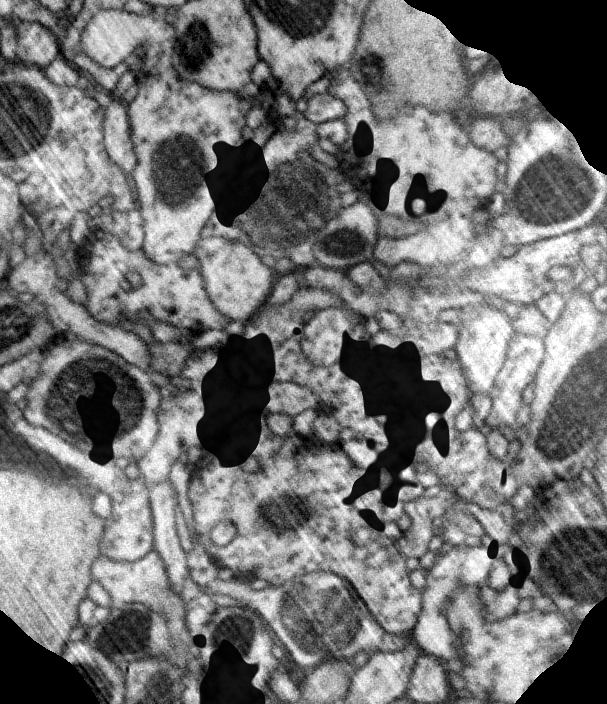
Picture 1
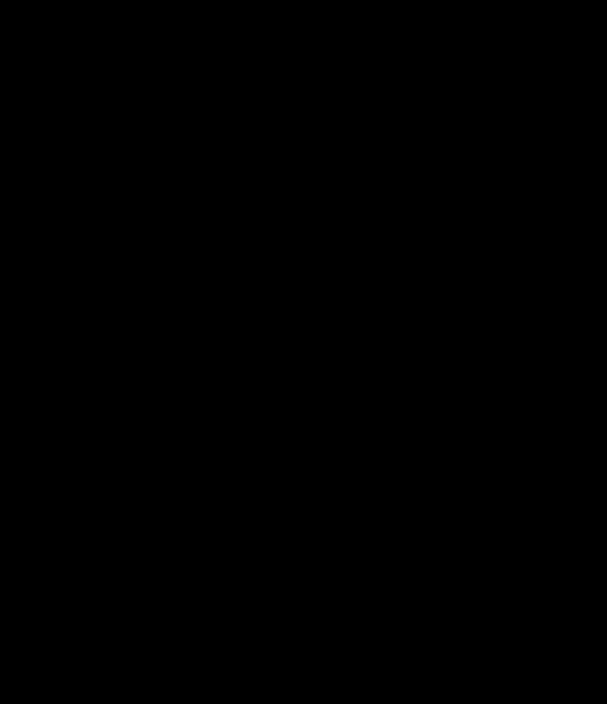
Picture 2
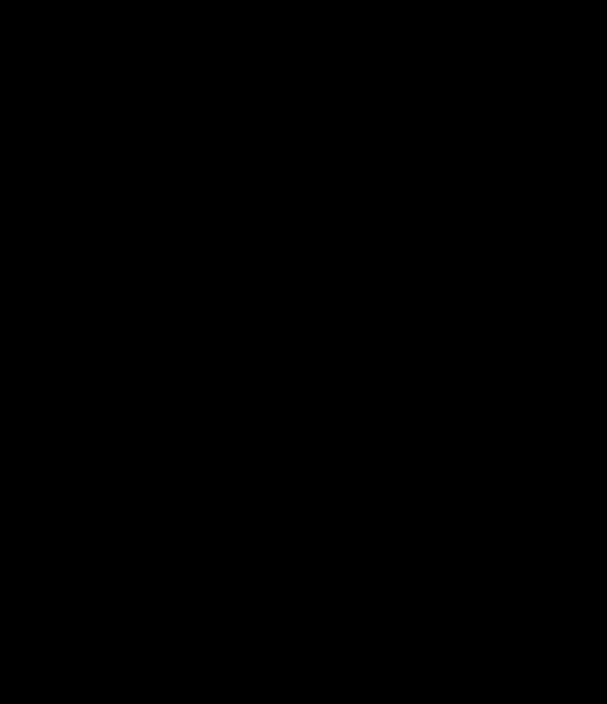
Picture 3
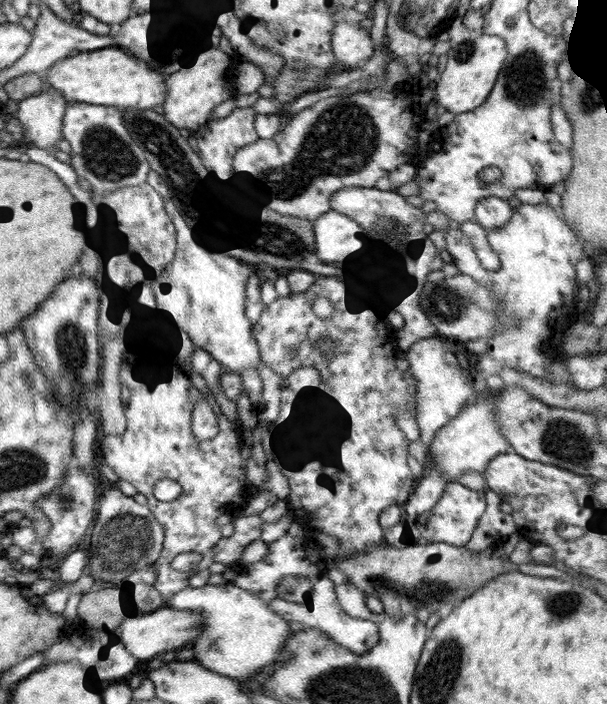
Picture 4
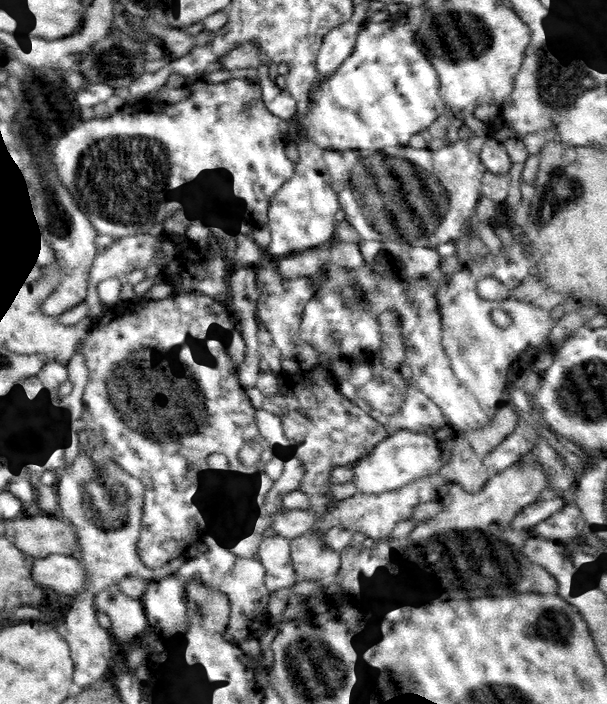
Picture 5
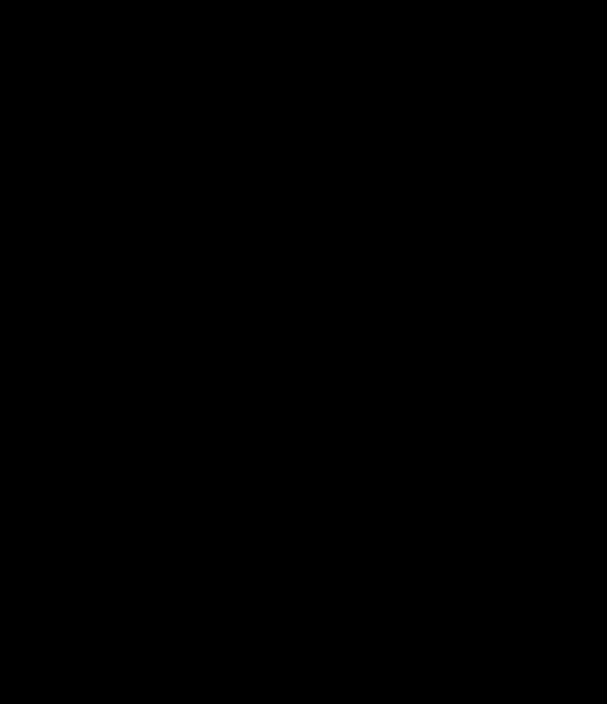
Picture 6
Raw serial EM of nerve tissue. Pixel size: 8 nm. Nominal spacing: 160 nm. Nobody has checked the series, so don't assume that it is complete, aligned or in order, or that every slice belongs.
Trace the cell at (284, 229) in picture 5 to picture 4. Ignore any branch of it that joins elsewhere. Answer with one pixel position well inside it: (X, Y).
(339, 240)

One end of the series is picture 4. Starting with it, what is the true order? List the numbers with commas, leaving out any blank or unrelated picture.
4, 1, 5

